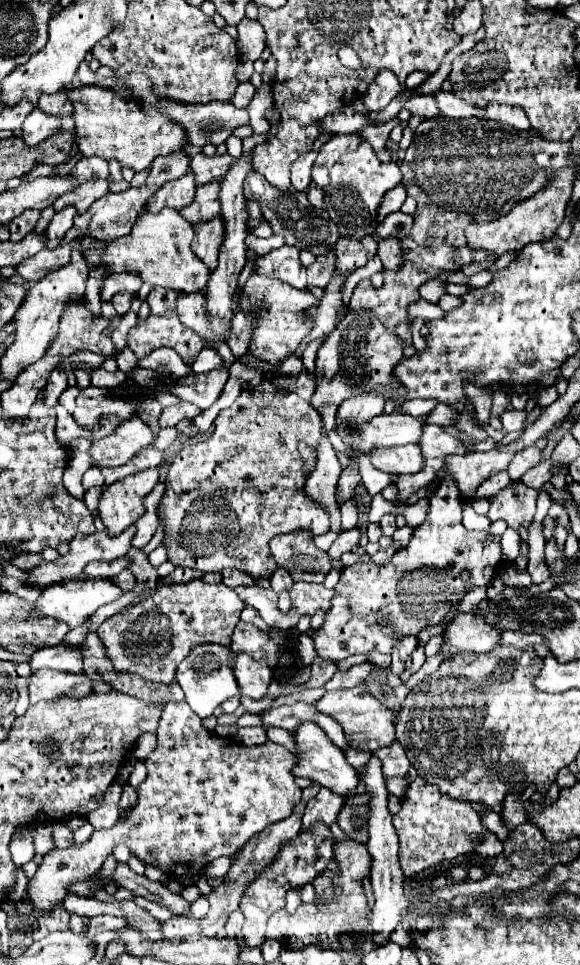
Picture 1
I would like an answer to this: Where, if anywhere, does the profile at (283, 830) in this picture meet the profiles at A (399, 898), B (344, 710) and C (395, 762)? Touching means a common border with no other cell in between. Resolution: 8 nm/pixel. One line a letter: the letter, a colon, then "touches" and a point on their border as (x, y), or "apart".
A: apart
B: apart
C: apart

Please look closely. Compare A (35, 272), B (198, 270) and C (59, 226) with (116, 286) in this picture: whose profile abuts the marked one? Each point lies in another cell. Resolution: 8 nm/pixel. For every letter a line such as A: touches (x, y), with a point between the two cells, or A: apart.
A: apart
B: touches (127, 272)
C: apart

